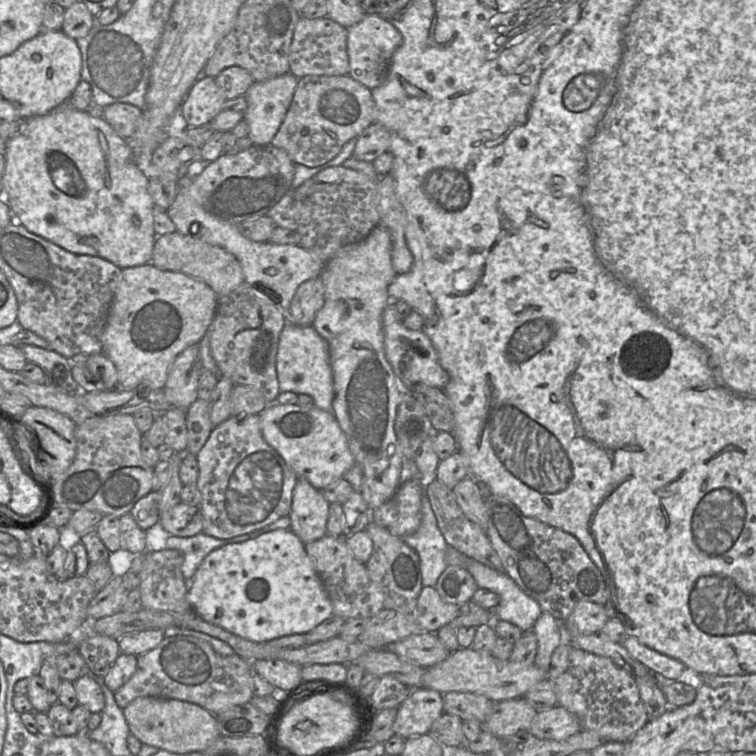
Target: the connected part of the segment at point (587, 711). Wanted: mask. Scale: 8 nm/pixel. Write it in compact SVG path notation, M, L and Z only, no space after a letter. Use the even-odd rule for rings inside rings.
M561 643L551 656L547 679L553 685L558 705L578 717L582 730L595 731L606 742L627 742L649 720L635 678L607 657L586 652L569 643Z

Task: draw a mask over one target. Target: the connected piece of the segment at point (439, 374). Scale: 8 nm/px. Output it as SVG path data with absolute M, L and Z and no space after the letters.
M393 300L383 311L382 324L385 356L399 378L403 391L409 393L409 388L417 383L443 390L449 382L449 375L440 365L435 347L423 330L410 330L404 326L403 321L397 319Z

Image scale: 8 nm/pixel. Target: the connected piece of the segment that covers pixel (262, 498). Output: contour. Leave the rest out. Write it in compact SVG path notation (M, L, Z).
M260 415L231 416L214 427L204 446L197 454L199 475L196 486L201 494L203 515L201 533L228 539L261 529L278 519L289 516L297 475L282 456L263 438Z

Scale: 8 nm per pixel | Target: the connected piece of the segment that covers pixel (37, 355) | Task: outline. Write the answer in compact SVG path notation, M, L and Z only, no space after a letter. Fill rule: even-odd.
M34 345L21 347L28 362L39 366L46 376L46 384L69 393L79 393L80 387L74 380L67 358L53 350Z

